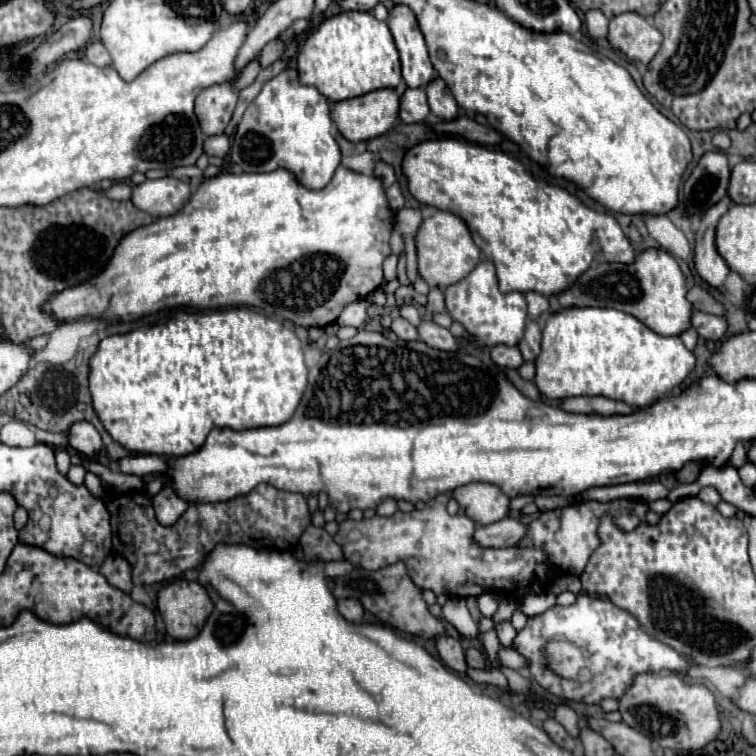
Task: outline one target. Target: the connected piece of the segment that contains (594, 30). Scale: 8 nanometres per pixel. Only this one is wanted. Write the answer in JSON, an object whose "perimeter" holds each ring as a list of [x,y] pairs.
{"perimeter":[[[591,9],[585,13],[585,27],[593,39],[607,37],[607,25],[609,25],[609,19],[601,11]]]}

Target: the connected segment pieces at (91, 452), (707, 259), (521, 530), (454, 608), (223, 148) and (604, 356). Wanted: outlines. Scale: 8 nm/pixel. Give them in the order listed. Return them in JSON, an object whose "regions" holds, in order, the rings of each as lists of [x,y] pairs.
{"regions":[[[[79,421],[79,423],[75,423],[71,427],[71,431],[69,431],[69,445],[77,453],[81,453],[85,457],[91,457],[91,459],[95,459],[95,455],[99,455],[101,449],[103,449],[101,435],[87,421]]],[[[723,197],[717,205],[713,205],[705,213],[695,237],[695,271],[707,285],[715,287],[719,293],[727,293],[725,279],[729,275],[729,267],[715,249],[715,227],[719,217],[729,209],[729,205],[729,197]]],[[[505,517],[491,525],[479,525],[475,531],[475,539],[483,547],[513,547],[523,535],[527,535],[527,525],[513,517]]],[[[453,597],[443,605],[443,619],[447,619],[461,635],[473,639],[479,635],[479,629],[475,625],[475,621],[471,619],[469,611],[467,611],[467,605],[463,599],[455,601]]],[[[225,133],[207,137],[207,139],[205,139],[205,145],[203,145],[203,149],[205,149],[207,155],[221,157],[221,159],[229,155],[229,147],[231,147],[231,141],[229,141],[229,137],[227,137]]],[[[573,307],[551,313],[543,327],[541,355],[535,359],[537,389],[549,399],[565,399],[575,395],[603,395],[615,401],[623,401],[631,407],[647,407],[653,401],[679,391],[683,379],[695,367],[695,355],[683,345],[679,337],[663,337],[653,333],[633,315],[615,309],[599,307]]]]}

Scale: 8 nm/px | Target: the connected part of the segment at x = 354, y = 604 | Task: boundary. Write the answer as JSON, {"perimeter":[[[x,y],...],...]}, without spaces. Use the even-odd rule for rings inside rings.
{"perimeter":[[[339,599],[339,613],[347,621],[361,621],[363,619],[363,605],[357,599]]]}

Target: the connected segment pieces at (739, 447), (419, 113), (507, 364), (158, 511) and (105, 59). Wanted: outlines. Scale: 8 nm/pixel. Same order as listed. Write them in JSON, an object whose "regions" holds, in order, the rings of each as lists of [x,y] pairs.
{"regions":[[[[738,442],[735,445],[733,455],[731,455],[731,457],[729,457],[729,461],[727,461],[727,465],[729,465],[729,467],[737,467],[737,469],[739,469],[743,463],[747,463],[747,449],[743,447],[742,442]]],[[[405,89],[401,97],[401,109],[399,109],[401,121],[423,123],[427,115],[429,115],[429,105],[427,105],[425,89]]],[[[497,345],[491,349],[491,359],[495,365],[503,369],[519,369],[523,365],[521,351],[517,347],[507,347],[507,345]]],[[[165,487],[153,497],[153,509],[161,525],[171,525],[175,523],[175,519],[179,519],[179,515],[183,515],[187,501],[183,501],[171,487]]],[[[101,41],[91,43],[91,45],[87,47],[85,57],[87,57],[89,63],[93,63],[93,65],[97,65],[97,67],[109,67],[109,65],[111,65],[111,57],[109,57],[109,53],[107,53],[107,49],[103,47]]]]}

